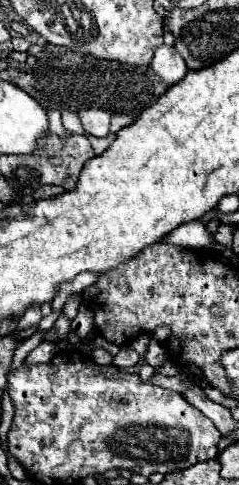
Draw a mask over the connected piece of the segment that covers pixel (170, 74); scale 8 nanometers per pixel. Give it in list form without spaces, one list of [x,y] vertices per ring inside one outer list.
[[[166,44],[156,48],[154,60],[152,60],[152,70],[166,86],[180,82],[188,72],[184,58],[176,52],[174,46],[166,46]]]

